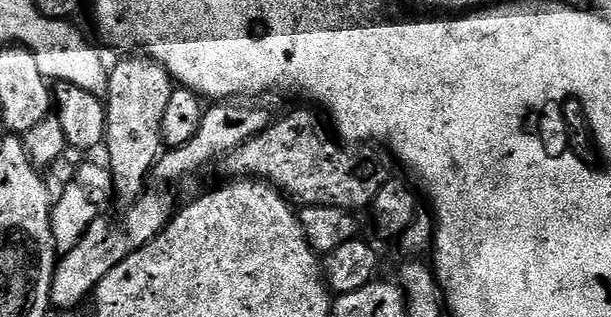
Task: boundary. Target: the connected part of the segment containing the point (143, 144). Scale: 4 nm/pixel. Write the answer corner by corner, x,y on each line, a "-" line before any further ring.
128,54
125,60
113,63
108,75
108,95
106,97
106,134
103,147
108,148
106,167
112,174
112,192
121,200
121,205
133,204
150,184
152,169
162,155
164,139
162,138
162,117
166,105
170,102
170,94
174,81
166,69
157,60
149,60
143,54

